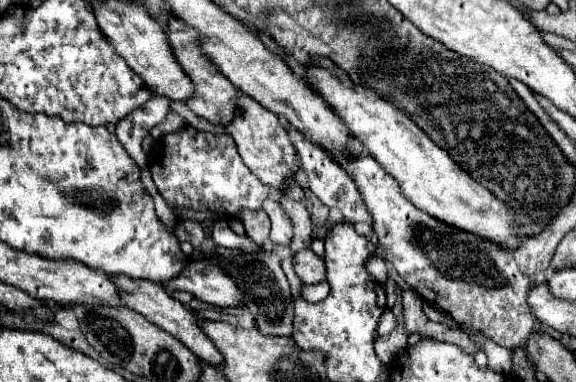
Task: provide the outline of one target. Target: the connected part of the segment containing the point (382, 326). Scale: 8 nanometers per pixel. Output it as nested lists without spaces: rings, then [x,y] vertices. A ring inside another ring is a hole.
[[[386,310],[384,314],[382,314],[382,318],[380,318],[380,324],[378,324],[378,334],[380,336],[384,336],[384,334],[388,334],[388,332],[392,332],[394,330],[394,326],[396,326],[396,320],[394,320],[394,314],[392,314],[392,310]]]

